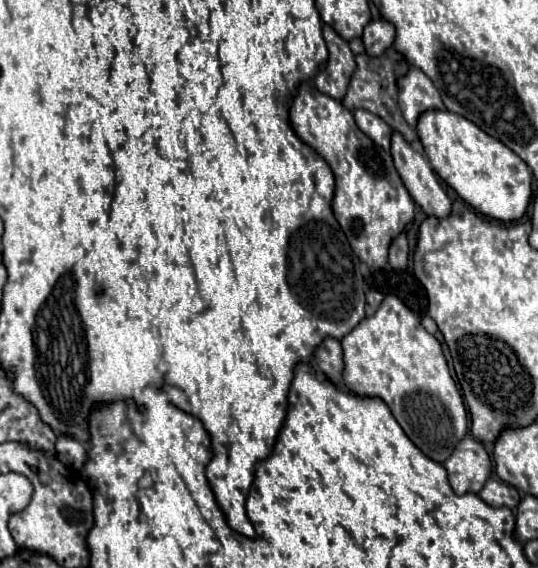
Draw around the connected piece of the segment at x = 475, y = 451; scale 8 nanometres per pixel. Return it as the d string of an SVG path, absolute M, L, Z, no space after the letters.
M467 435L463 443L453 451L451 459L445 463L449 483L457 495L463 493L479 493L487 479L491 477L493 463L485 447Z

